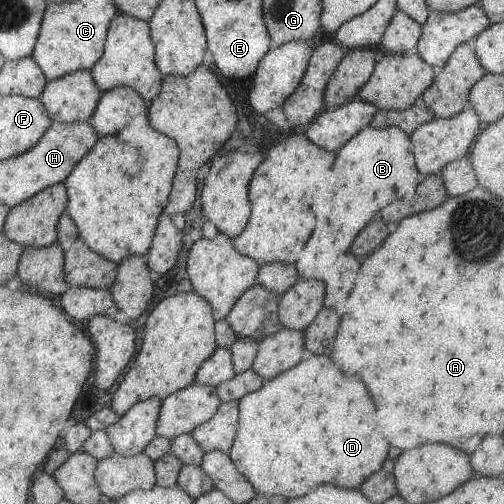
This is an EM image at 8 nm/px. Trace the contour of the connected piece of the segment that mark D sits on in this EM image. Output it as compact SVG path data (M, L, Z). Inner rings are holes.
M306 354L294 367L264 381L259 390L238 400L238 421L234 439L226 452L236 469L257 494L281 495L287 500L305 496L320 484L357 489L387 458L389 444L373 432L375 408L361 380L345 380L339 368L327 358Z

